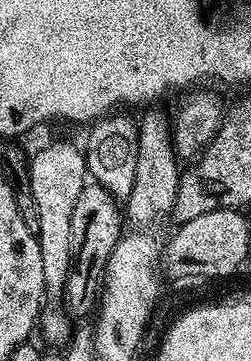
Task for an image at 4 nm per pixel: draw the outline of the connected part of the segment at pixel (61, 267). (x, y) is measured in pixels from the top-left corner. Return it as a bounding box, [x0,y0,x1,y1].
[29,143,88,289]

